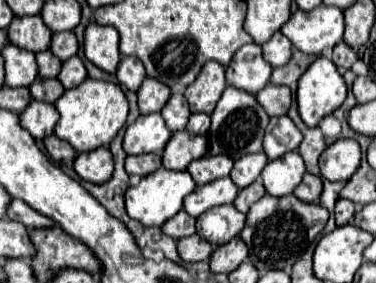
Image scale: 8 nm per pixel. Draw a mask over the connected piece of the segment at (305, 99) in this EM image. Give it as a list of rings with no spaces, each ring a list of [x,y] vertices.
[[[317,57],[301,75],[299,85],[297,85],[297,109],[299,109],[301,119],[309,127],[315,127],[325,115],[331,115],[337,107],[341,107],[345,97],[347,97],[347,85],[343,77],[337,73],[337,67],[333,65],[333,61],[325,57]]]

